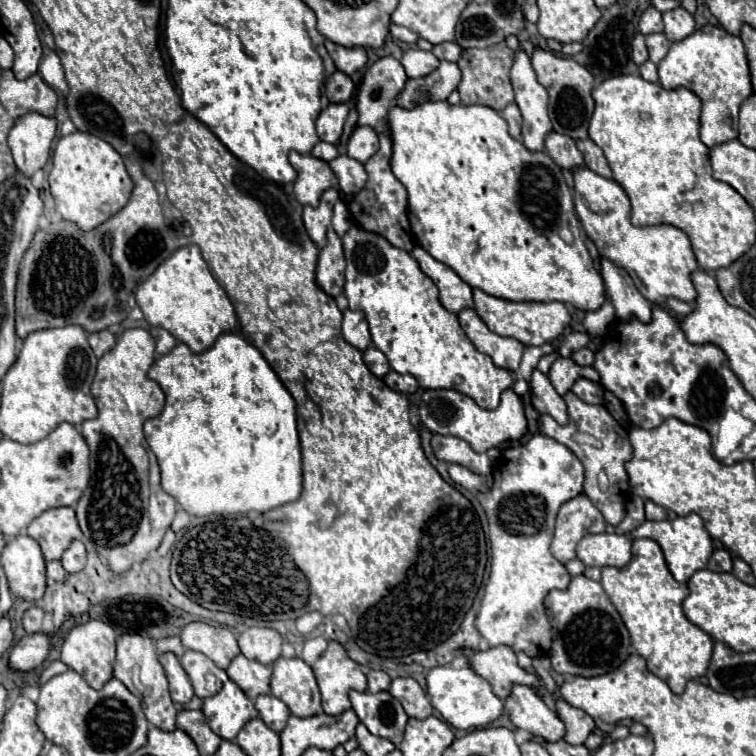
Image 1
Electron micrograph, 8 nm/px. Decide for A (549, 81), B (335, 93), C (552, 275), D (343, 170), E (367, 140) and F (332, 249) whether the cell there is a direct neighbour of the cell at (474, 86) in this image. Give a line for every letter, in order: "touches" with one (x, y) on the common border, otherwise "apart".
A: apart
B: apart
C: touches (481, 104)
D: apart
E: apart
F: apart

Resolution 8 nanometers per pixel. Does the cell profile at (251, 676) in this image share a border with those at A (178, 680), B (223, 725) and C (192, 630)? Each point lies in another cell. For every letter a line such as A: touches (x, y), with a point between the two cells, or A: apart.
A: apart
B: touches (241, 690)
C: touches (232, 660)

